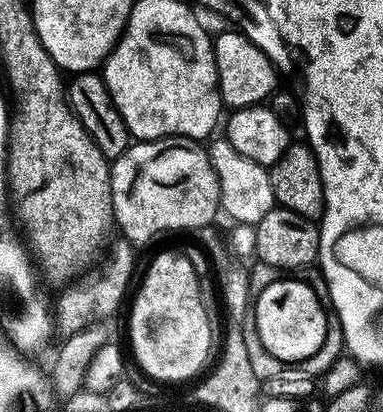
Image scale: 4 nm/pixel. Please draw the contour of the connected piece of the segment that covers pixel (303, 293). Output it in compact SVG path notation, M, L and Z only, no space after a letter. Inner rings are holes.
M280 277L277 282L260 292L253 302L253 316L257 320L257 332L261 336L261 344L265 344L265 348L273 352L273 356L277 356L282 362L288 364L294 364L313 356L313 352L317 352L317 348L321 348L321 344L327 338L328 311L325 306L323 310L314 288L307 282L298 282L295 278L298 277Z

